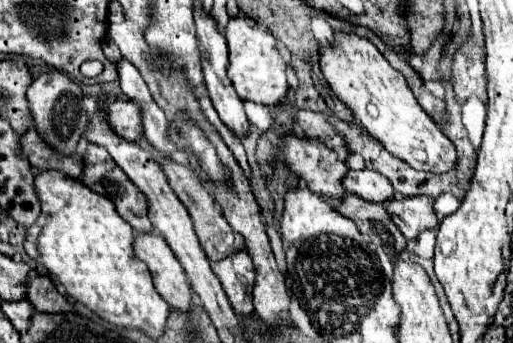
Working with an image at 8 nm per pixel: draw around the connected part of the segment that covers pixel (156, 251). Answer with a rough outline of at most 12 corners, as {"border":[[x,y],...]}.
{"border":[[136,233],[134,253],[148,265],[168,305],[188,311],[192,289],[158,233]]}

